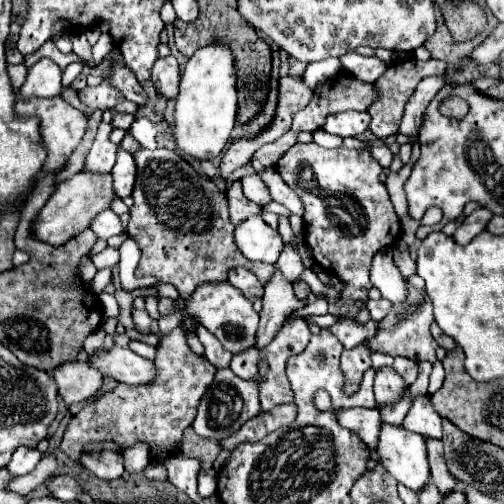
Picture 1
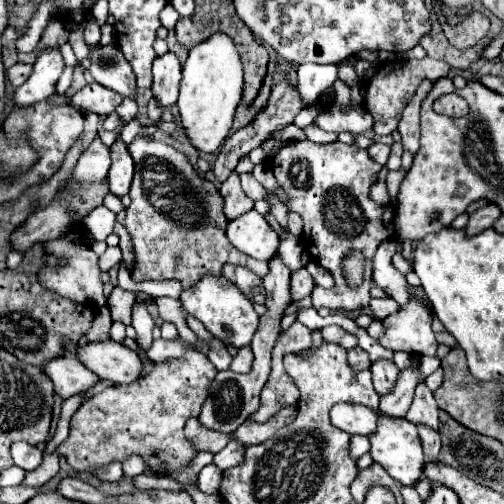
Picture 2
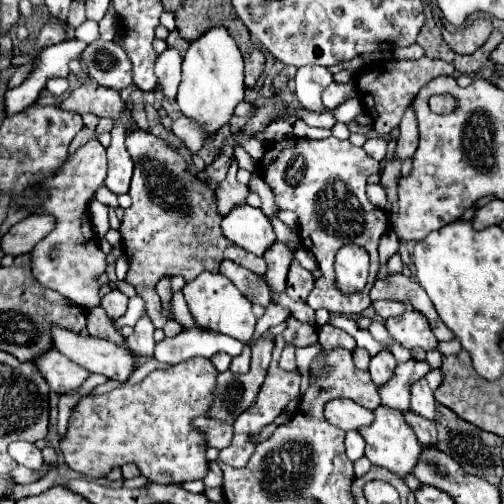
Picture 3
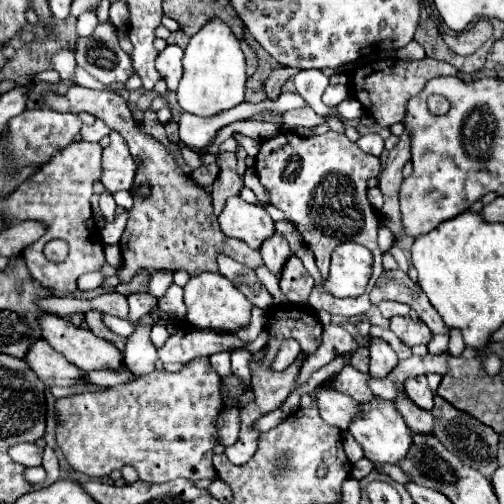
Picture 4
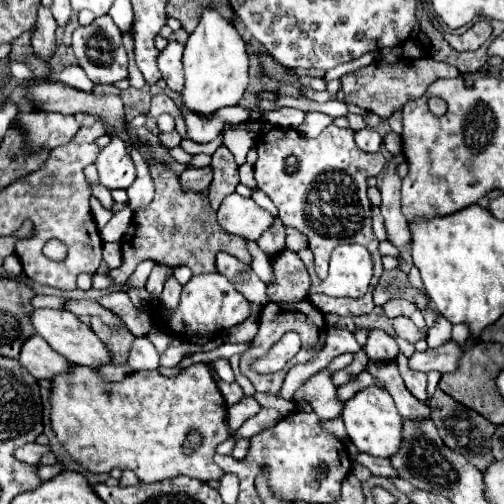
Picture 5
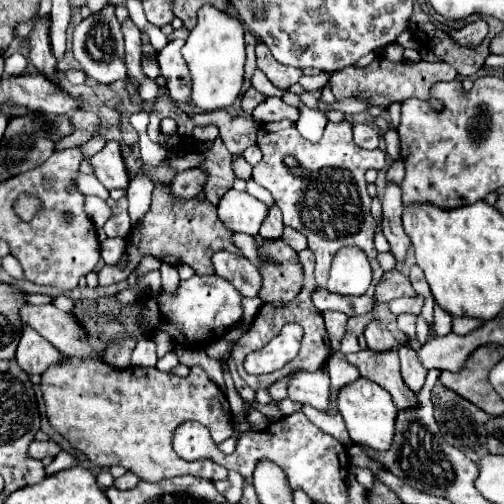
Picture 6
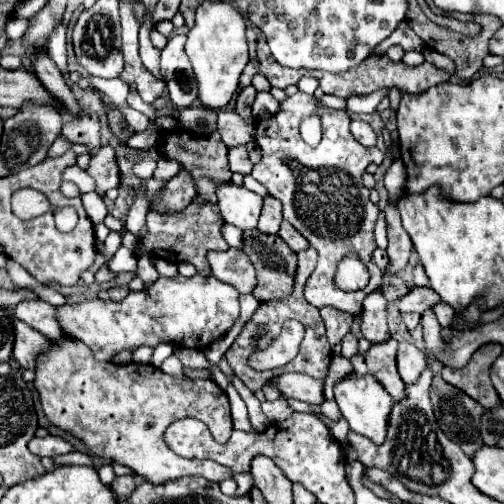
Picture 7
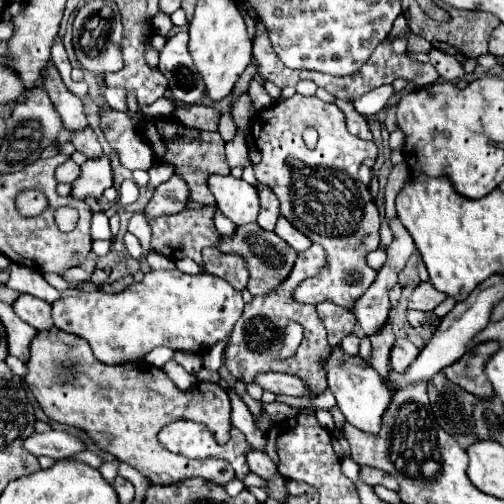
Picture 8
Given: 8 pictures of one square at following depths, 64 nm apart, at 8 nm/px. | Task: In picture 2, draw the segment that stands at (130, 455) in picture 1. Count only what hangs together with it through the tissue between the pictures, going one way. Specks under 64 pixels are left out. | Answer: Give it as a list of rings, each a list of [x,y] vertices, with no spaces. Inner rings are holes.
[[[132,456],[124,462],[124,476],[126,478],[134,478],[142,472],[144,472],[144,462],[140,462],[140,456]]]

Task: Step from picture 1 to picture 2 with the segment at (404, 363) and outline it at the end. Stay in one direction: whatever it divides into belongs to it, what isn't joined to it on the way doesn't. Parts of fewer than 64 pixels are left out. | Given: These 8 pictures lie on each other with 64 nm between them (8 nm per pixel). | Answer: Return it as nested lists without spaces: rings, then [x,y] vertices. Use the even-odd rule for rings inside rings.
[[[394,352],[394,364],[398,368],[406,368],[406,366],[416,366],[418,360],[408,352]]]

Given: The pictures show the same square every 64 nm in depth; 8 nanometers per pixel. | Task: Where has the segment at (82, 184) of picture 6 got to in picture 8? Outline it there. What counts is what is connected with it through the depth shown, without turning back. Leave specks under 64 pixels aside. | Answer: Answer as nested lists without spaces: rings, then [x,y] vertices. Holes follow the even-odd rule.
[[[66,160],[60,168],[56,168],[56,180],[58,182],[72,182],[80,172],[80,166],[74,160]]]

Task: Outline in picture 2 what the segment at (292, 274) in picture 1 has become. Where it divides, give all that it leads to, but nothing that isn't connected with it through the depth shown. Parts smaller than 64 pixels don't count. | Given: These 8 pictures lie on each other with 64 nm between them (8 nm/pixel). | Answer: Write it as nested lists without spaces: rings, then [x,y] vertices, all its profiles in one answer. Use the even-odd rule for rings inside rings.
[[[288,234],[288,236],[280,242],[280,250],[278,250],[278,254],[282,256],[284,264],[286,264],[292,272],[302,268],[302,264],[300,264],[300,254],[302,254],[302,252],[304,252],[304,248],[302,248],[302,242],[300,242],[298,236]]]

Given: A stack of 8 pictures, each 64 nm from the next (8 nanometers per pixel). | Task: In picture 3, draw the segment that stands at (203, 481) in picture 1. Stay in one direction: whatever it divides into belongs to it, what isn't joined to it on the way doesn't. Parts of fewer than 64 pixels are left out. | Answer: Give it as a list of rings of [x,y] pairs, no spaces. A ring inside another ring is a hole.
[[[216,462],[210,464],[210,468],[208,468],[208,478],[204,478],[204,484],[206,484],[206,488],[210,488],[210,486],[220,486],[220,484],[222,484],[220,468],[216,466]]]

